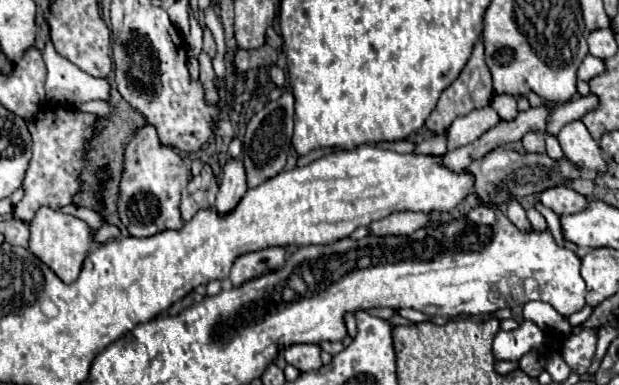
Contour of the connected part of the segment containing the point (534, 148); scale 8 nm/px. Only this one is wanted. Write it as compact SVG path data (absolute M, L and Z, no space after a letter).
M528 132L522 138L522 146L526 152L546 152L544 148L544 132Z

